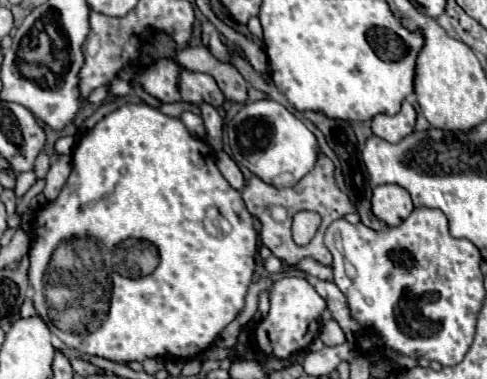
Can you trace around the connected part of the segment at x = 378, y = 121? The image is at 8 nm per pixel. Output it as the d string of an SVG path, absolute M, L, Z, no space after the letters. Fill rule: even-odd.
M403 102L403 108L399 114L395 116L389 116L389 114L377 114L373 118L373 134L391 142L391 144L397 144L401 138L409 136L415 128L415 108L409 104L409 102Z

